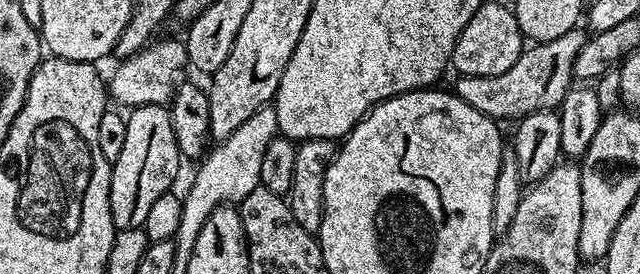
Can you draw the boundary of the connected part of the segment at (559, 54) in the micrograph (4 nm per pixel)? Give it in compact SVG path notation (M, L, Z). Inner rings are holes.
M577 27L569 30L569 34L561 34L561 38L553 38L553 42L532 43L524 47L517 62L513 62L505 74L456 75L453 85L455 96L461 98L461 102L469 102L473 110L481 110L496 122L515 122L534 112L558 109L565 94L573 87L573 62L577 62L577 54L581 54L581 46L585 46L587 38L588 33Z

